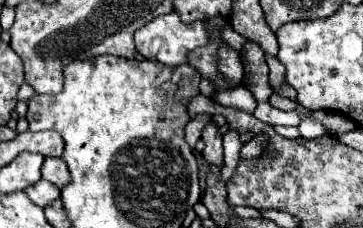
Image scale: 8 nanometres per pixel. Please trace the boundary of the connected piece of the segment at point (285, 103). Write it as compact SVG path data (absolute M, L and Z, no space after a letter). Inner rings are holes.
M272 96L270 98L270 104L274 106L274 108L278 108L278 110L296 110L296 102L294 100L290 100L290 98L284 98L284 96Z

